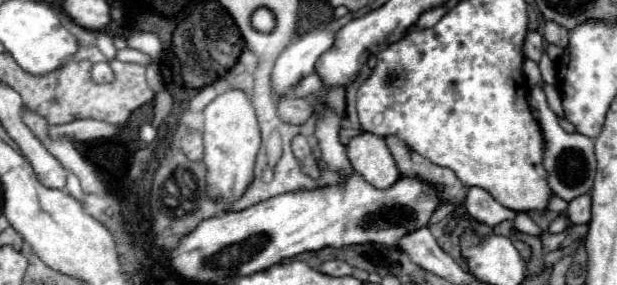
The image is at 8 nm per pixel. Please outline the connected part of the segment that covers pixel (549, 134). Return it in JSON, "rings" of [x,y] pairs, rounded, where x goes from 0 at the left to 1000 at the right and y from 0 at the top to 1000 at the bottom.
{"rings":[[[864,298],[857,319],[857,368],[864,389],[864,411],[870,418],[880,488],[883,488],[883,523],[880,523],[880,586],[887,600],[887,642],[900,684],[906,684],[916,705],[925,705],[938,684],[948,684],[961,656],[961,621],[964,621],[964,530],[961,530],[961,488],[942,474],[942,467],[919,467],[906,425],[903,404],[890,382],[887,347],[877,319],[877,305]]]}

